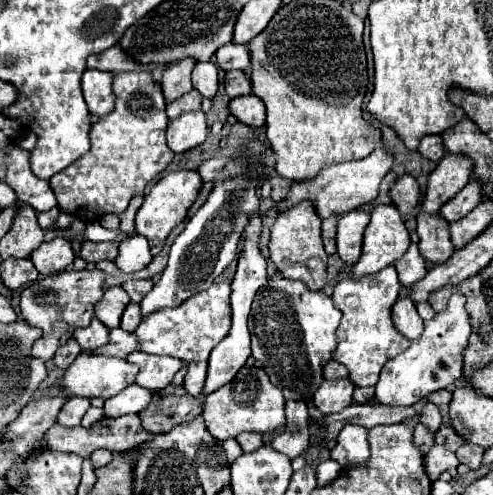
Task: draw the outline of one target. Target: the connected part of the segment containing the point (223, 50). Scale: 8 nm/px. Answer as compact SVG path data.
M224 44L216 50L216 62L222 70L244 70L250 66L250 52L242 44Z

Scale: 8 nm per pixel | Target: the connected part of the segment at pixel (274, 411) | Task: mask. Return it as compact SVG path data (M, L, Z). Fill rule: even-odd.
M240 368L240 372L232 378L232 382L224 384L216 392L206 396L202 418L206 428L218 440L234 438L240 432L270 432L286 424L284 418L284 402L282 390L276 388L262 368Z

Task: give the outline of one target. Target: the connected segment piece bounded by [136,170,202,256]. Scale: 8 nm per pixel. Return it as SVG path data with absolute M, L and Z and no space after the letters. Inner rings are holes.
M176 170L176 172L168 172L164 178L160 178L150 188L150 192L146 194L144 204L136 212L136 234L148 238L150 250L152 250L154 256L162 250L164 240L170 234L170 230L186 218L186 212L192 206L192 202L196 200L200 186L202 186L202 180L200 180L198 172L194 172L194 170Z

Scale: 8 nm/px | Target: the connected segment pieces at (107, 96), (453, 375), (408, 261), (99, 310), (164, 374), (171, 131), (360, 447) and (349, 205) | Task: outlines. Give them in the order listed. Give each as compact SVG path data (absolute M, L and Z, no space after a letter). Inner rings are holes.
M86 70L82 76L82 92L88 110L96 118L104 118L112 108L112 74L100 70Z
M452 292L452 296L446 302L446 308L424 322L422 336L412 340L408 350L384 364L380 380L376 382L376 400L380 404L412 406L428 394L442 390L462 378L462 352L468 346L468 336L472 334L470 318L464 304L464 294Z
M410 244L410 248L406 250L404 258L394 262L396 270L398 270L398 278L404 286L412 286L414 282L418 282L420 278L424 278L424 274L428 272L424 266L424 258L418 252L416 244Z
M112 286L104 292L102 300L96 302L94 306L94 314L96 318L108 326L108 328L116 328L120 324L120 316L126 308L126 304L130 302L128 294L122 290L122 286Z
M132 352L126 360L132 364L138 364L138 368L140 368L140 372L136 374L136 384L142 388L148 388L152 392L168 386L172 382L174 374L182 366L182 362L172 356L164 358L164 356L144 354L144 352Z
M202 110L196 112L184 112L178 118L168 122L166 138L168 146L174 152L186 152L194 146L200 146L206 140L208 126L206 126L206 114Z
M346 424L338 434L336 448L332 450L332 460L342 464L344 468L364 464L370 454L366 438L368 438L368 430L364 426Z
M378 146L366 158L326 166L324 170L320 170L320 174L316 174L316 178L312 178L308 182L294 182L288 196L280 202L278 208L284 210L302 200L312 200L320 218L328 218L330 214L346 214L346 212L362 206L362 204L368 204L376 198L378 186L380 186L382 178L388 174L388 170L392 168L392 162L394 162L392 152L386 152L384 146Z

